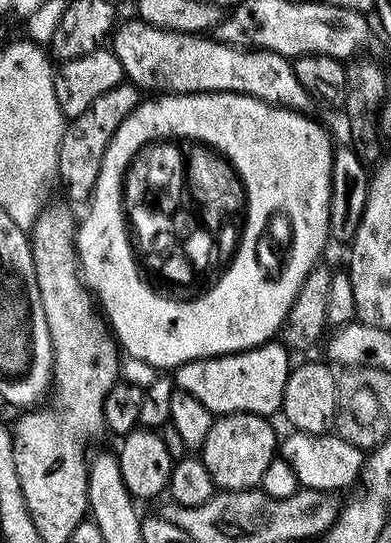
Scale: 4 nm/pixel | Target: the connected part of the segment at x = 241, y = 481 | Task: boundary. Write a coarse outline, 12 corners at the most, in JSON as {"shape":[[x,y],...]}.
{"shape":[[261,414],[216,417],[201,457],[219,490],[253,490],[277,458]]}

